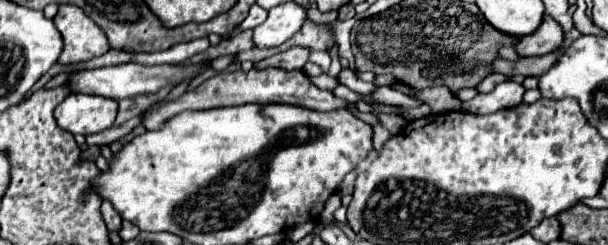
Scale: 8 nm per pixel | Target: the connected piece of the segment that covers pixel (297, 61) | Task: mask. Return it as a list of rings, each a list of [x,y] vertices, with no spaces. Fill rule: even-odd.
[[[293,46],[291,50],[265,60],[263,66],[277,66],[283,70],[303,70],[307,60],[309,60],[309,50],[301,48],[301,46]]]

